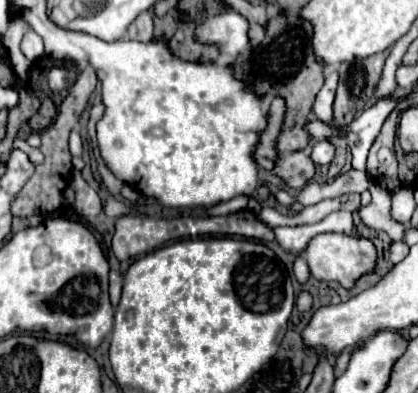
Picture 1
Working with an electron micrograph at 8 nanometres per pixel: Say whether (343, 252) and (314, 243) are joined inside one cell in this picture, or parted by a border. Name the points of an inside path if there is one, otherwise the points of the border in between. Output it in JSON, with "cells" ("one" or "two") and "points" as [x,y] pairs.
{"cells":"one","points":[[341,255]]}

